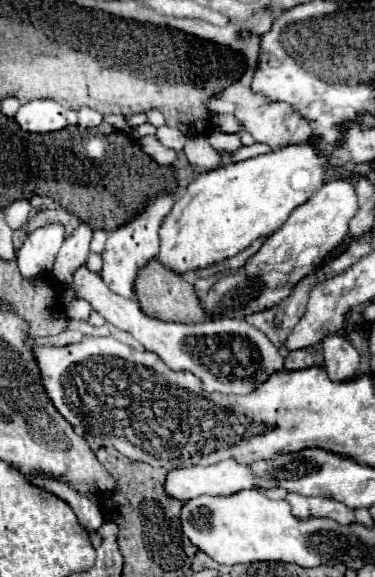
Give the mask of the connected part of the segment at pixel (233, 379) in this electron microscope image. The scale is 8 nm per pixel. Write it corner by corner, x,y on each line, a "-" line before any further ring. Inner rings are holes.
80,266
74,272
74,292
78,298
90,302
90,306
100,316
104,316
106,322
130,332
148,352
156,352
170,370
192,372
206,392
248,394
252,386
262,386
274,372
280,372
284,368
284,360
278,354
278,348
270,344
266,336
258,336
258,330
244,328
250,326
246,320
226,318
202,324
176,324
148,318
140,312
134,300
126,300
110,292
102,276
88,270
86,266

